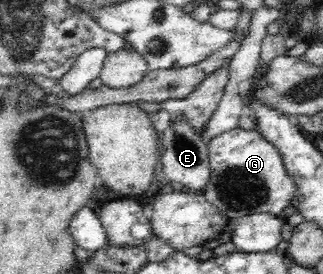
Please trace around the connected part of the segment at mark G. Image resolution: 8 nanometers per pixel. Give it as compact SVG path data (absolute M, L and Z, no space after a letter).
M235 128L214 136L208 142L210 179L206 199L234 221L248 214L267 213L285 218L283 209L292 205L296 184L286 174L277 147L255 130Z

